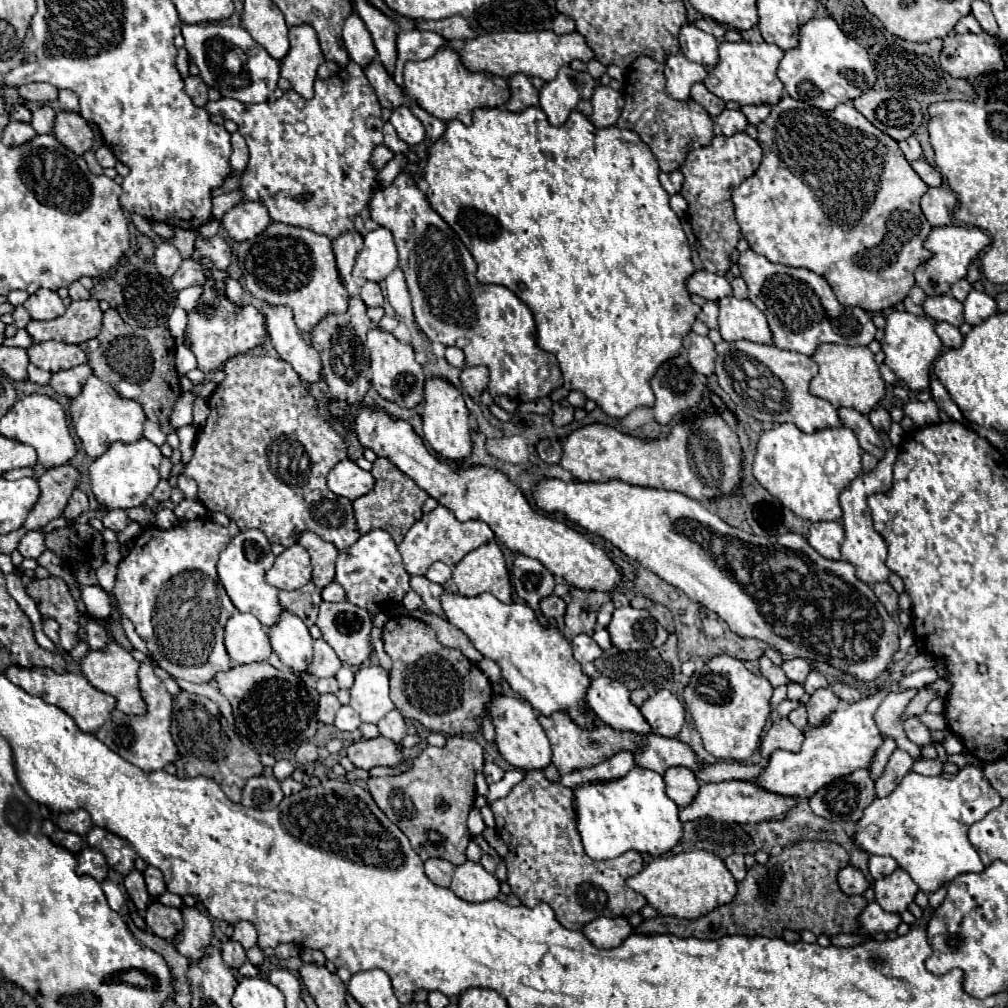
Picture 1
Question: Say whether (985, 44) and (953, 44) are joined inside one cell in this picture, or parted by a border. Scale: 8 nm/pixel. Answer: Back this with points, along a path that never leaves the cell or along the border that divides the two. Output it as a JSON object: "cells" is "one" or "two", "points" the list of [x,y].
{"cells":"one","points":[[969,40]]}

